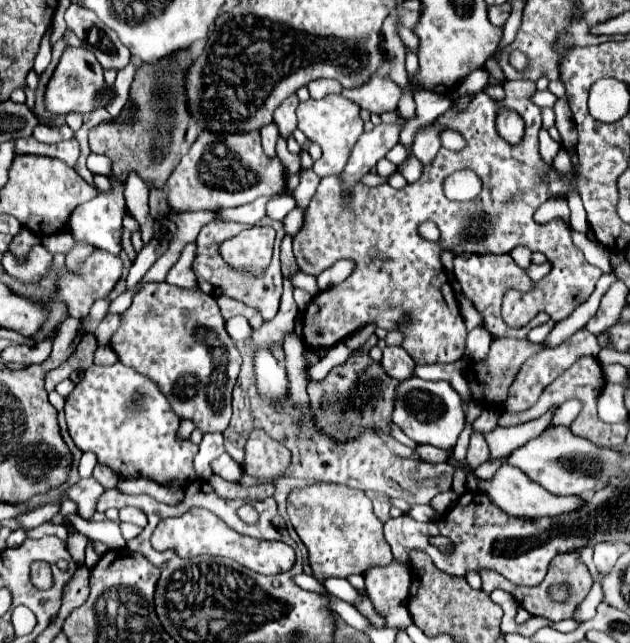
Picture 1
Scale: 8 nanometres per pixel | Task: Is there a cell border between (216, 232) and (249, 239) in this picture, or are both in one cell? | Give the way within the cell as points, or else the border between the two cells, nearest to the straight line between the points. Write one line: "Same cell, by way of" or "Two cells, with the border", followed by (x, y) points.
Two cells, with the border (249, 227), (238, 232), (237, 236), (234, 236), (231, 240), (226, 240), (220, 246), (220, 254), (228, 263)

